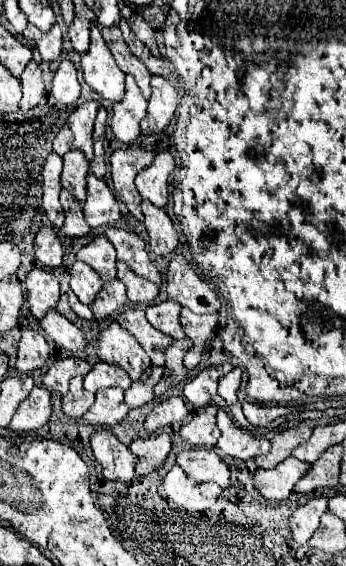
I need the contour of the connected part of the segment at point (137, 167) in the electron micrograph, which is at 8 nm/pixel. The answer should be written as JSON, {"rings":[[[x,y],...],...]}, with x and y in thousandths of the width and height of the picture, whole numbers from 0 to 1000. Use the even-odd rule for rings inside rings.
{"rings":[[[358,260],[329,267],[318,281],[318,306],[324,306],[324,323],[335,334],[341,352],[364,362],[370,376],[410,390],[410,373],[405,373],[405,345],[387,330],[387,313],[422,299],[445,281],[439,267],[422,267],[416,260]]]}

